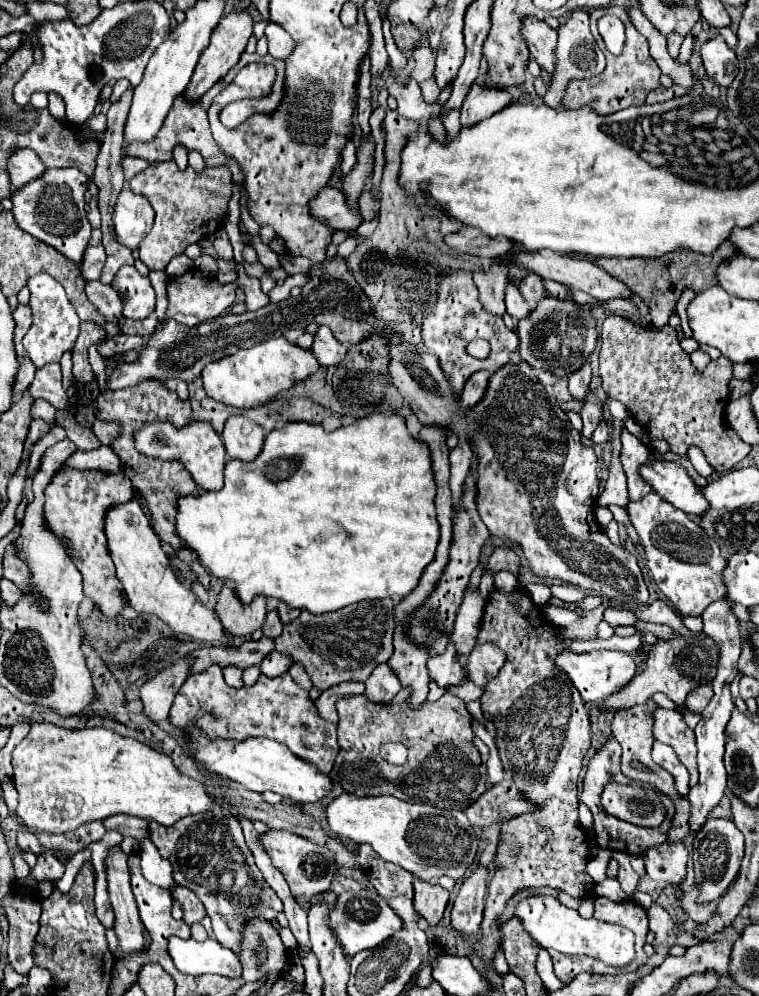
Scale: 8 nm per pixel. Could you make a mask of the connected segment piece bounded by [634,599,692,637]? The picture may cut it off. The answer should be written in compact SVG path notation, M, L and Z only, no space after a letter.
M654 601L650 605L644 605L644 607L634 607L634 613L638 619L642 621L650 621L650 623L664 623L668 627L672 627L674 631L680 631L684 637L692 635L684 625L682 625L682 617L672 609L668 607L664 601Z

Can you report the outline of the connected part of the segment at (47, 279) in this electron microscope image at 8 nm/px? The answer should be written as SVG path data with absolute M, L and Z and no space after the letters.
M34 275L28 279L30 289L30 309L32 309L32 327L28 329L26 337L22 339L26 353L30 355L32 363L40 369L46 363L60 363L62 353L70 351L78 339L78 315L72 303L66 297L64 287L52 279L50 275Z

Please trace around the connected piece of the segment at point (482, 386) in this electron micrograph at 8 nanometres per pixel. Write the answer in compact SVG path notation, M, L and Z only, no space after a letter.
M476 371L474 375L468 377L468 381L464 383L464 391L462 391L462 403L464 407L472 407L472 403L478 403L486 391L488 385L488 371Z

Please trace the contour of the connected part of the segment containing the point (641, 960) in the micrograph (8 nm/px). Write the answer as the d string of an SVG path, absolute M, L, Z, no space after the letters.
M596 897L594 917L600 921L618 923L636 935L636 961L624 967L624 973L634 973L638 971L638 967L646 965L648 955L644 953L644 945L646 945L646 935L648 935L648 915L644 907L640 907L632 899L610 901L606 897Z

